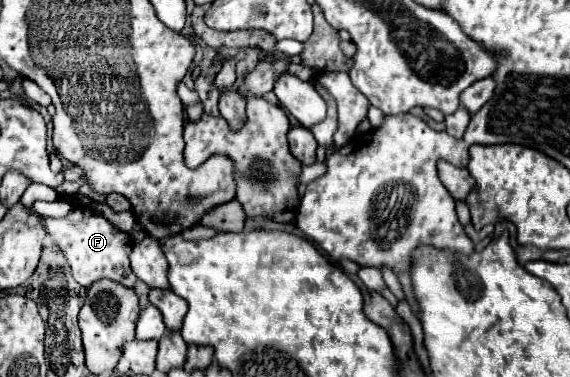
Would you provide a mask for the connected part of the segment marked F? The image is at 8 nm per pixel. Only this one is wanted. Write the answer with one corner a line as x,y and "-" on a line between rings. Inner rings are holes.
72,209
64,217
44,217
42,219
50,241
60,247
66,257
72,277
82,285
90,287
98,279
112,279
126,287
134,287
136,275
130,269
128,255
132,251
132,237
118,227
114,227
106,217
94,213
92,209

